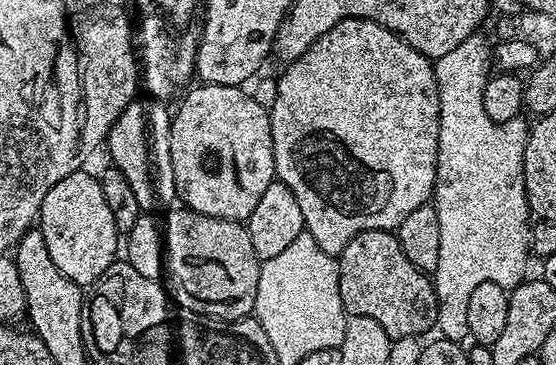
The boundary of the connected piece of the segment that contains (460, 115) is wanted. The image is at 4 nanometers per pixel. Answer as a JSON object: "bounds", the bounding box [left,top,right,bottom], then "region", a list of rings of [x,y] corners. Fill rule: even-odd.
{"bounds":[431,37,531,343],"region":[[[474,37],[455,45],[455,49],[451,49],[451,53],[443,53],[443,57],[439,57],[433,63],[435,85],[439,93],[439,145],[437,146],[437,176],[435,177],[431,202],[433,208],[439,213],[439,265],[431,272],[431,278],[433,280],[433,289],[437,292],[436,330],[441,330],[438,332],[453,343],[461,343],[469,339],[467,301],[471,301],[471,293],[475,288],[484,283],[494,283],[506,289],[517,287],[523,282],[524,275],[521,274],[524,273],[529,259],[531,260],[531,212],[527,201],[527,193],[525,192],[525,178],[523,177],[523,153],[527,145],[530,124],[528,122],[524,123],[524,118],[521,117],[506,123],[496,123],[491,121],[491,117],[487,117],[487,113],[483,109],[483,89],[485,88],[486,79],[490,78],[491,75],[491,71],[485,68],[487,65],[490,66],[490,63],[491,43],[488,43],[485,39],[480,39],[480,37]]]}

